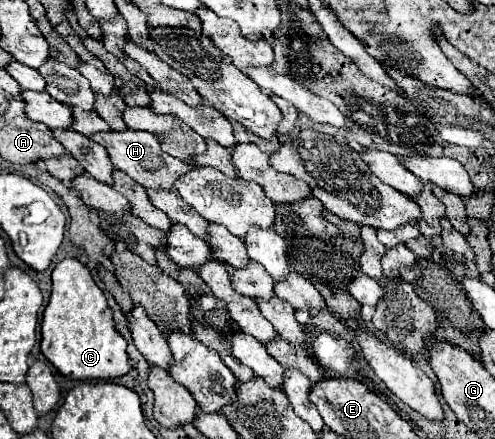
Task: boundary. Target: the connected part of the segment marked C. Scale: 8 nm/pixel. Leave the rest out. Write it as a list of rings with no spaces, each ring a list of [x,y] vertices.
[[[63,259],[51,273],[53,291],[41,323],[41,353],[67,379],[99,381],[115,379],[131,369],[127,341],[117,333],[103,291],[95,285],[89,269],[73,259]]]

